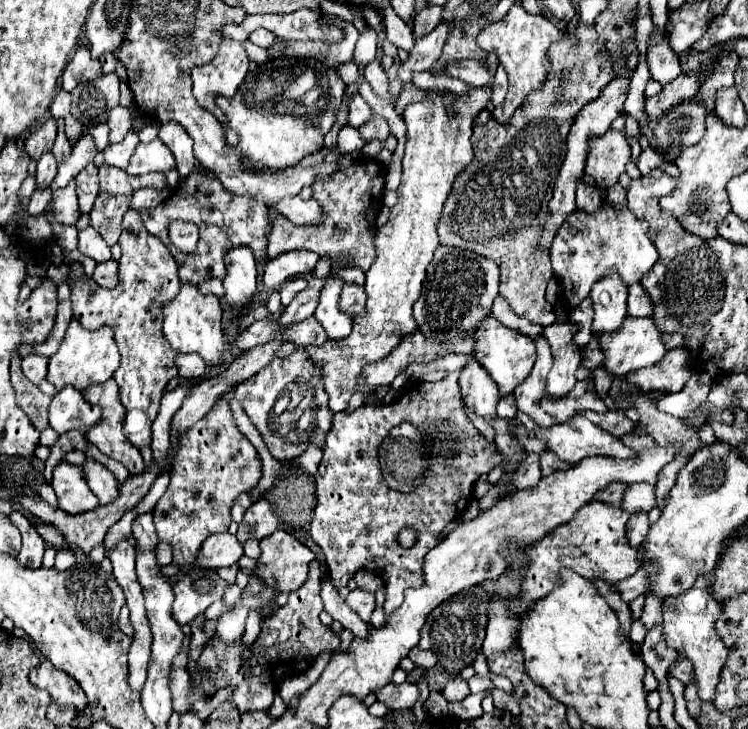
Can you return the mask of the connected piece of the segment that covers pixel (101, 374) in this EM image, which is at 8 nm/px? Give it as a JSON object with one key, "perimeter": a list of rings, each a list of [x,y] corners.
{"perimeter":[[[73,318],[63,342],[59,344],[59,350],[49,358],[47,380],[57,390],[61,390],[67,384],[75,386],[77,390],[85,390],[89,384],[113,378],[113,372],[117,368],[119,368],[119,352],[109,326],[101,326],[99,330],[85,330],[83,326],[79,326],[79,320]]]}

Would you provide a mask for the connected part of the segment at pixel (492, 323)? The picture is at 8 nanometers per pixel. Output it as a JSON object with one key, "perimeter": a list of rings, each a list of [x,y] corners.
{"perimeter":[[[489,314],[481,322],[479,330],[475,332],[473,356],[475,356],[475,360],[479,360],[479,364],[487,370],[487,374],[499,386],[499,394],[505,396],[505,394],[511,394],[513,388],[519,386],[529,376],[529,372],[531,372],[531,368],[535,364],[535,344],[525,334],[507,328],[493,314]]]}

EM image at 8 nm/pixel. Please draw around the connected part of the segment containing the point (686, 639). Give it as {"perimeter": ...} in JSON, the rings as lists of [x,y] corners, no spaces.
{"perimeter":[[[705,576],[699,578],[691,586],[691,590],[687,590],[679,596],[671,596],[663,602],[665,642],[669,648],[677,650],[681,656],[685,656],[693,662],[695,674],[697,674],[699,696],[701,696],[701,700],[707,700],[707,702],[715,700],[715,690],[719,686],[721,670],[723,670],[723,666],[727,662],[727,654],[729,654],[729,650],[723,646],[723,640],[719,638],[719,634],[715,630],[715,622],[721,614],[723,614],[723,604],[711,596],[709,582]]]}

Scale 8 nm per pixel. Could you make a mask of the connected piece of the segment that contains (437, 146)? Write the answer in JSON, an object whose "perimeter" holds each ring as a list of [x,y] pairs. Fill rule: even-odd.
{"perimeter":[[[485,86],[471,88],[469,94],[463,94],[455,102],[433,92],[425,102],[409,104],[405,108],[403,118],[407,124],[407,144],[403,154],[403,180],[397,188],[399,202],[391,208],[389,222],[377,228],[377,258],[367,270],[365,312],[353,318],[355,326],[347,338],[329,340],[323,346],[307,346],[313,362],[323,366],[325,392],[329,394],[329,408],[333,412],[343,412],[349,406],[351,394],[357,390],[357,382],[367,364],[387,358],[403,338],[413,336],[417,330],[413,304],[421,294],[425,270],[439,246],[437,224],[455,178],[473,160],[473,120],[489,100],[491,88]],[[445,106],[451,106],[457,112],[457,118],[449,118]]]}

